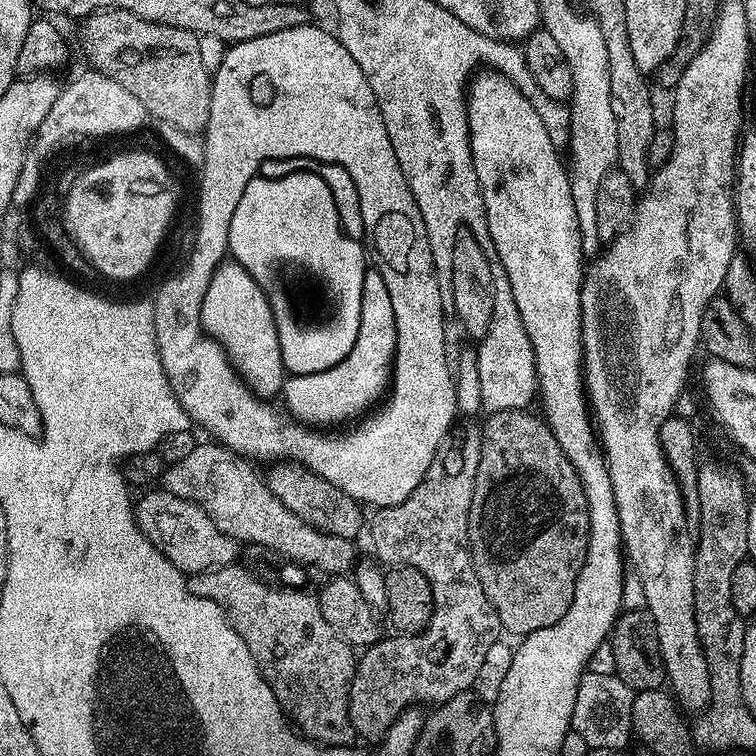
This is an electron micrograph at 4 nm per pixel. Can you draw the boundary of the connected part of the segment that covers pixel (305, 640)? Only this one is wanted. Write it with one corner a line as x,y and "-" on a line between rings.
239,563
228,564
224,568
208,568
205,572
194,572
187,577
188,588
202,598
210,598
224,611
232,629
246,642
246,650
260,668
264,680
274,690
284,715
307,739
321,746
348,746
354,740
350,714
348,713
348,688
352,676
356,673
358,659
353,645
346,643
322,618
320,601
308,592
299,592
296,588
271,588
260,581
259,575
253,574

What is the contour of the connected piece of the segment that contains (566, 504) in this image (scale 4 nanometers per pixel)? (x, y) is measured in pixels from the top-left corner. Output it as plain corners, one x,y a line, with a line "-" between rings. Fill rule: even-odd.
510,409
491,413
488,421
483,421
484,444
468,515
468,549
476,577
498,614
501,629
513,632
516,638
554,626
570,610
590,534
590,510
582,482
570,458
562,454
562,446
558,446
552,429
539,415
530,413

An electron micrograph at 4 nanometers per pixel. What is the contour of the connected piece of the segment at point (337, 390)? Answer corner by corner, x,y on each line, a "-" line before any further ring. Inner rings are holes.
373,268
365,274
360,315
356,342
344,360
316,374
285,379
282,400
285,400
297,421
308,426
336,424
358,415
385,397
396,357
397,319
394,318
394,306
385,279

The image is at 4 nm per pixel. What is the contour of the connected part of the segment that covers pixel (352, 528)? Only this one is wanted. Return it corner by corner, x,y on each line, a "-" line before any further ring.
287,459
273,463
269,468
272,469
269,470
268,476
266,472
268,489
272,491
274,498
278,498
282,502
282,506
286,506
286,510
298,514
298,518
302,518
302,522
314,526
320,532
334,534
338,538
346,538
350,541
355,541
356,535
363,528
365,531
365,509
360,501
343,492
338,486
334,486
332,480
322,478
317,474
315,467
298,464

